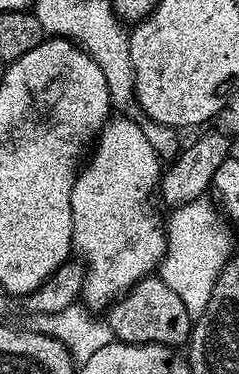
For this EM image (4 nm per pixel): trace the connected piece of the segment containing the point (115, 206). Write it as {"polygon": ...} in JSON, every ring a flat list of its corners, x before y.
{"polygon":[[112,117,101,127,90,158,76,176,70,193,72,250,84,262,78,295,89,312,103,312,139,279,153,274,164,258,166,231,162,219,152,215,152,195,154,199,162,174,160,163,161,156,146,141,139,122]]}

